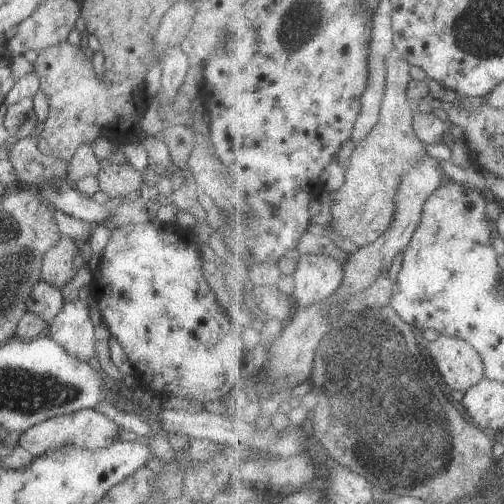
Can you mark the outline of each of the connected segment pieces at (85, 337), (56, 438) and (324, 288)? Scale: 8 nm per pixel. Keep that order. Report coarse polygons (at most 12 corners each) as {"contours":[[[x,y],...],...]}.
{"contours":[[[80,298],[64,300],[46,334],[75,358],[95,356],[95,329]],[[94,409],[53,417],[20,436],[32,457],[99,450],[123,430]],[[304,254],[294,275],[295,310],[334,297],[345,264]]]}

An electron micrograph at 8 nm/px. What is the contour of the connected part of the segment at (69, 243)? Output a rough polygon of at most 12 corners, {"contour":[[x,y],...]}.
{"contour":[[58,238],[42,258],[39,278],[62,288],[76,275],[74,258],[84,248]]}

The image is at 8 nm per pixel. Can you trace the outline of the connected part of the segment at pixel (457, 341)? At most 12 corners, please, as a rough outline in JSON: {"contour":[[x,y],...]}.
{"contour":[[442,335],[428,351],[453,390],[487,378],[483,355],[464,338]]}

